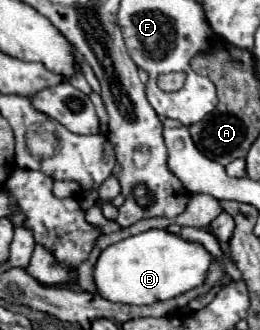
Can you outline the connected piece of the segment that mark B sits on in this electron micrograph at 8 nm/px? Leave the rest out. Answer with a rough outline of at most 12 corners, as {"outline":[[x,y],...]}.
{"outline":[[147,230],[107,246],[97,294],[145,306],[201,284],[201,244]]}

